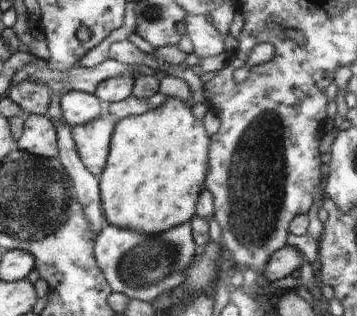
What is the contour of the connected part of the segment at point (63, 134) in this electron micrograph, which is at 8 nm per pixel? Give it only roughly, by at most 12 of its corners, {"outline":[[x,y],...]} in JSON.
{"outline":[[54,122],[57,158],[97,233],[105,224],[99,178],[80,158],[72,127]]}

